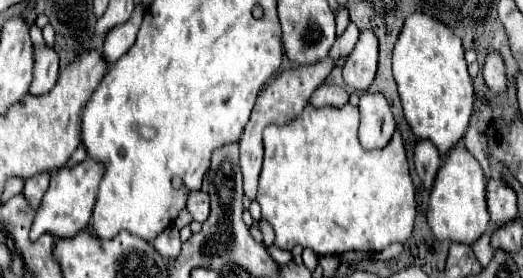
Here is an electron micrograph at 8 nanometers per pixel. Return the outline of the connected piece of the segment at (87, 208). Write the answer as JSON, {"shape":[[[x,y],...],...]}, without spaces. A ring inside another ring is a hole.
{"shape":[[[92,157],[84,159],[82,163],[70,169],[62,167],[58,171],[52,171],[50,187],[36,213],[30,239],[38,239],[42,233],[52,233],[54,237],[74,237],[78,231],[86,229],[92,219],[92,211],[94,211],[94,203],[96,203],[96,195],[98,195],[98,187],[104,177],[104,171],[106,169]]]}

